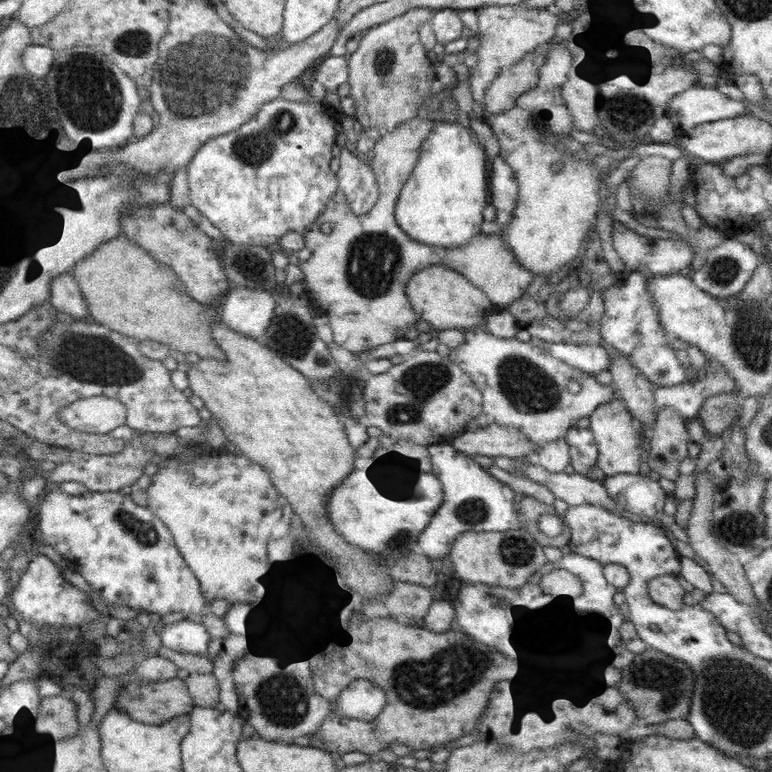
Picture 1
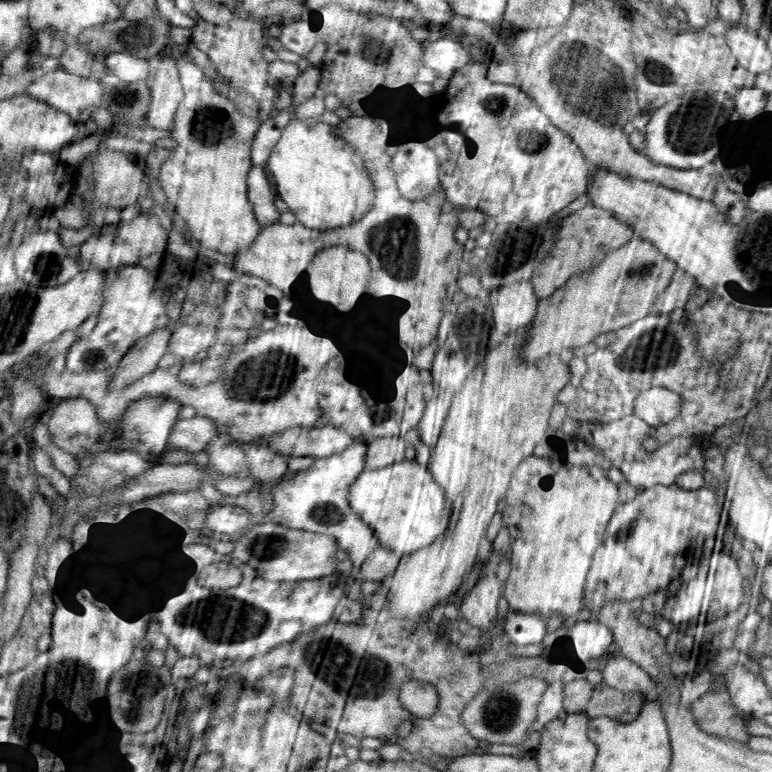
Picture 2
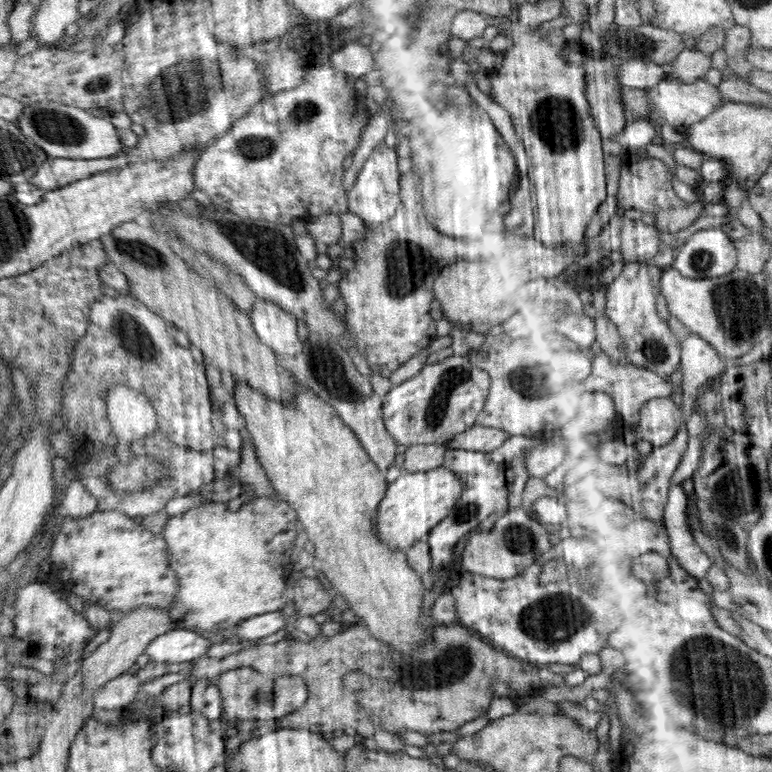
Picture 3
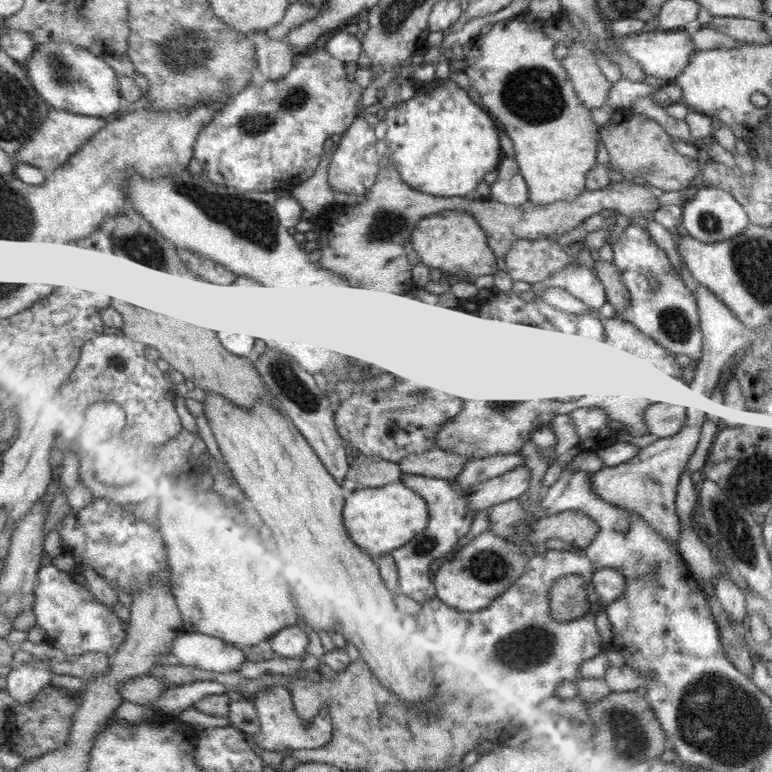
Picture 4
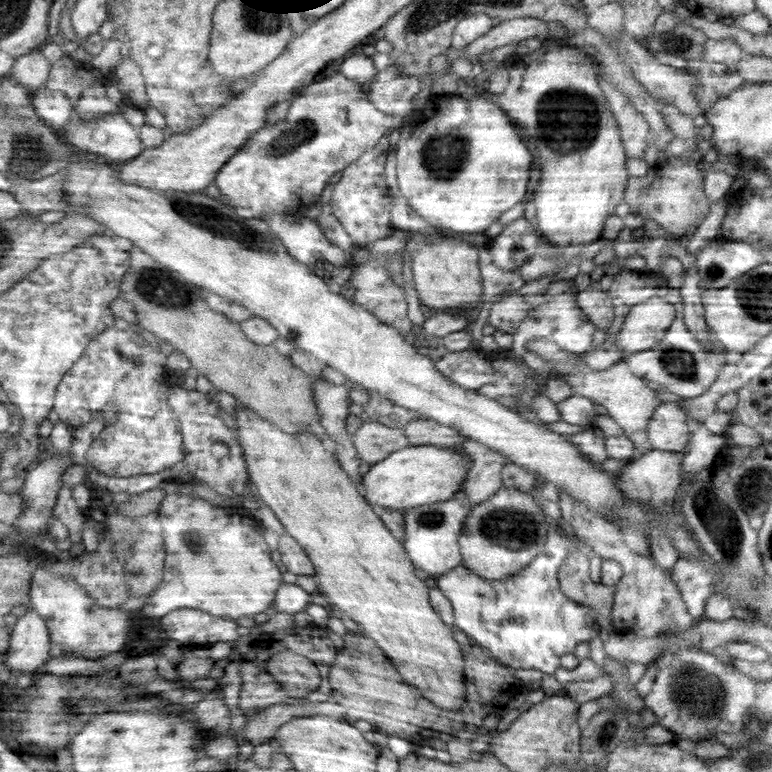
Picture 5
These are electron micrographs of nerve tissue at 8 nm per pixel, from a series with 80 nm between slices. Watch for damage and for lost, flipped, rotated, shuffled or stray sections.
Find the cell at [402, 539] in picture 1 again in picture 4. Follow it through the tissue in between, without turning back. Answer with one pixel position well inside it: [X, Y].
[375, 520]

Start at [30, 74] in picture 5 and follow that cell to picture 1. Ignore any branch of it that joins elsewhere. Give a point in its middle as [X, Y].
[48, 0]

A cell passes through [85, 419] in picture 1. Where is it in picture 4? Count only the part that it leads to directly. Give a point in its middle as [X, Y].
[105, 422]

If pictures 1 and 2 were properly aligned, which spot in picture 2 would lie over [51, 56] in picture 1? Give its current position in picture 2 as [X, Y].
[739, 96]

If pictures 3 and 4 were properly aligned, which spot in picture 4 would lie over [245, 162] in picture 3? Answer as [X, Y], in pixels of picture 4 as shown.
[237, 138]

